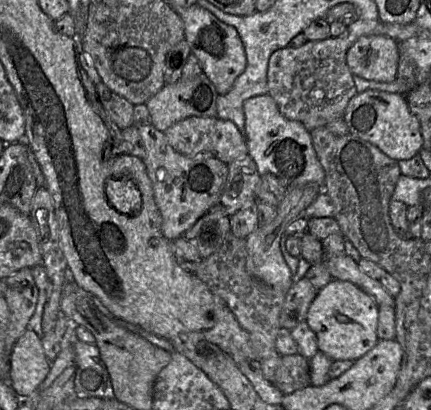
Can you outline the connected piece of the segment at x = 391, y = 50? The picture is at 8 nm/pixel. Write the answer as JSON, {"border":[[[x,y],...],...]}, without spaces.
{"border":[[[385,35],[361,36],[346,54],[353,75],[385,83],[396,80],[398,61],[398,42]]]}

